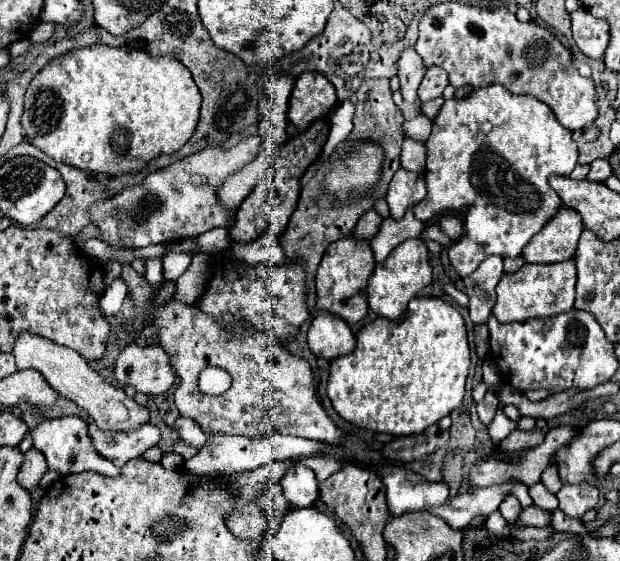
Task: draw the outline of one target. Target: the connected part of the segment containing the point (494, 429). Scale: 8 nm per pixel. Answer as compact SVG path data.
M498 407L498 411L496 411L492 423L488 425L490 441L492 441L494 445L500 445L502 439L506 439L506 437L510 435L510 431L514 431L514 429L516 429L516 421L510 421L510 419L504 415L504 411Z

